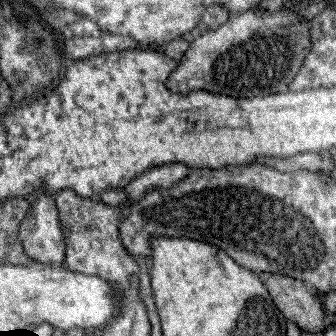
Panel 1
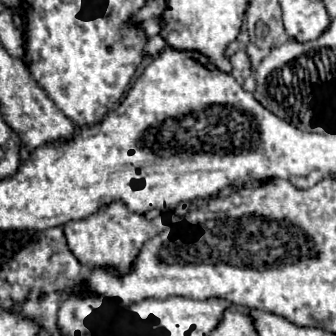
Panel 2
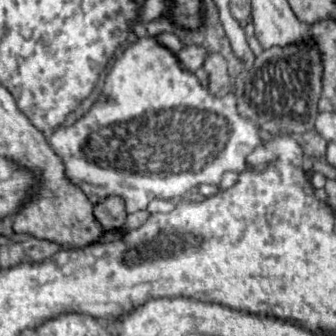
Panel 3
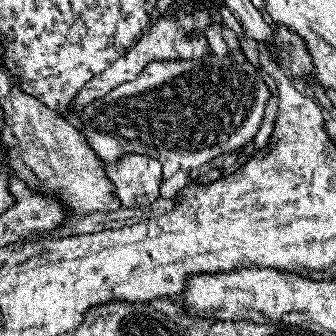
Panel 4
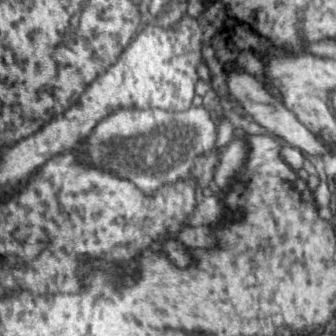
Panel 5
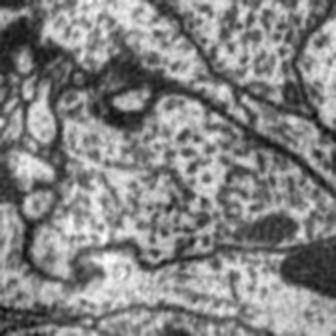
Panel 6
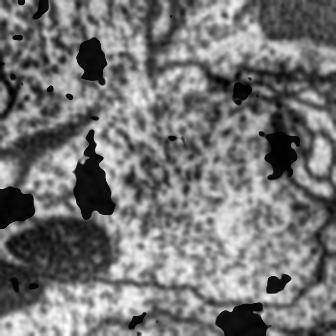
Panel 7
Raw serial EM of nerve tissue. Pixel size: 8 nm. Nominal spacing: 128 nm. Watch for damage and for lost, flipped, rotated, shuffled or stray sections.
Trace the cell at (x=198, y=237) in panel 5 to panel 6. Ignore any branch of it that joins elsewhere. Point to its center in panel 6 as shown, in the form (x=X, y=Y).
(x=34, y=205)

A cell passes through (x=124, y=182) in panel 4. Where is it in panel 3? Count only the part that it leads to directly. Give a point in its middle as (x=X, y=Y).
(x=111, y=214)

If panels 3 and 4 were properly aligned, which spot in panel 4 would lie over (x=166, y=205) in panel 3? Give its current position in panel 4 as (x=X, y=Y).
(x=183, y=180)

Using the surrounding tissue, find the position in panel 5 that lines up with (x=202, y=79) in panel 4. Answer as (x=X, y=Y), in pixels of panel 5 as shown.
(x=168, y=120)

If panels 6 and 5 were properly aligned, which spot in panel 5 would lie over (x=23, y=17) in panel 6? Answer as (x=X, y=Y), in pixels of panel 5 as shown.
(x=251, y=38)

